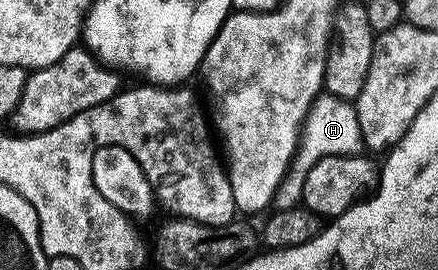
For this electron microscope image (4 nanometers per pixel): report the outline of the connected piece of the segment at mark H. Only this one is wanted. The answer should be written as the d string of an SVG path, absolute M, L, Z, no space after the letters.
M320 94L311 104L307 121L303 123L303 131L299 138L299 146L295 149L295 156L291 159L285 178L279 183L273 201L276 209L293 208L302 201L303 186L309 170L321 162L326 156L358 156L364 151L361 138L361 126L357 122L355 105L351 102L338 100L335 96Z

